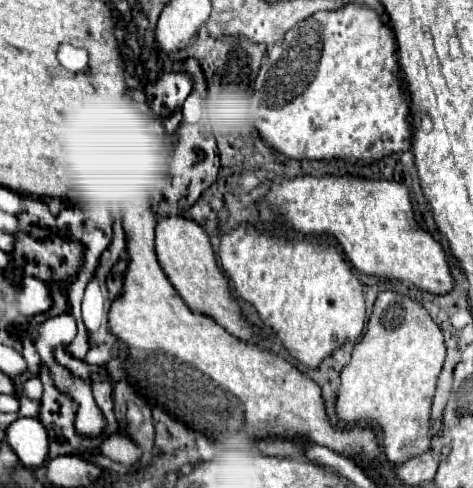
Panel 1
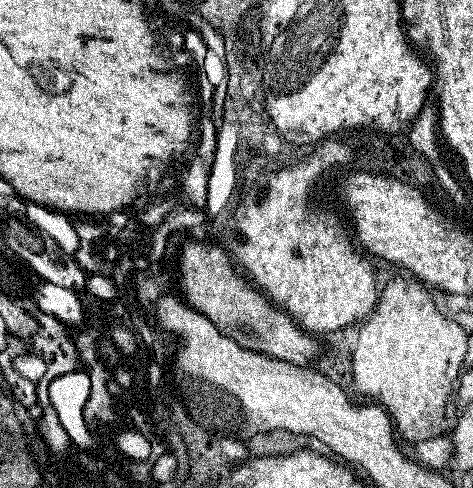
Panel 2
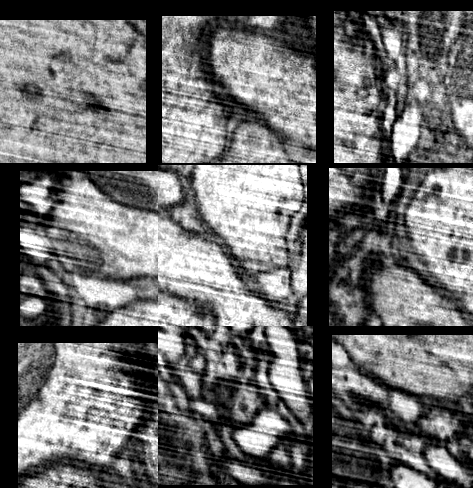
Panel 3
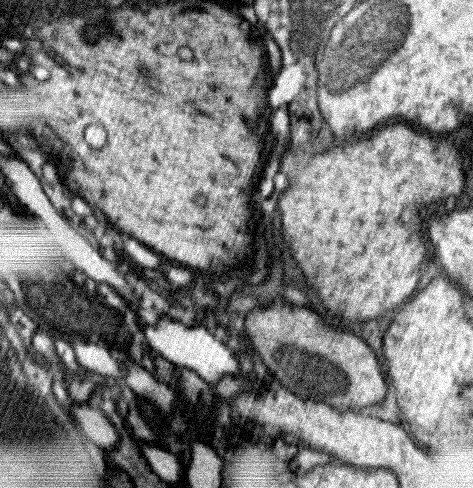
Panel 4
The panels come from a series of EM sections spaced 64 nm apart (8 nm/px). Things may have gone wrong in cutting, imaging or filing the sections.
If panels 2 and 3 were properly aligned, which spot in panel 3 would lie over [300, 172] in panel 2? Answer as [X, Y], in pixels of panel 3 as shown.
[471, 177]

